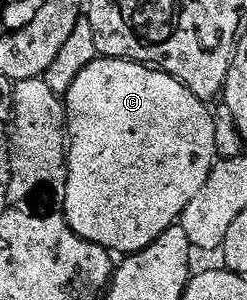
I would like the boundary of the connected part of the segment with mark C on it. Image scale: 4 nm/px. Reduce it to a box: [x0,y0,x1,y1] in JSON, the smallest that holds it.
[64,58,219,253]

